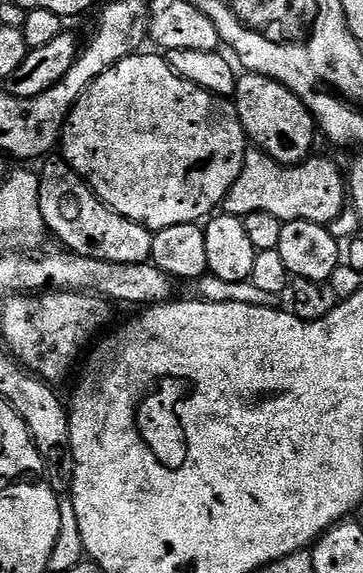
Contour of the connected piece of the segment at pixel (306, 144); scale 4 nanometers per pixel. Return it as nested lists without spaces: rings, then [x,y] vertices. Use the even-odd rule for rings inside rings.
[[[244,72],[236,80],[233,104],[247,133],[248,142],[262,149],[282,165],[299,165],[312,156],[317,138],[317,126],[311,112],[280,81],[269,79],[260,73]]]

